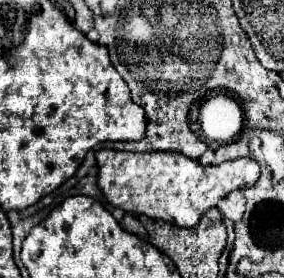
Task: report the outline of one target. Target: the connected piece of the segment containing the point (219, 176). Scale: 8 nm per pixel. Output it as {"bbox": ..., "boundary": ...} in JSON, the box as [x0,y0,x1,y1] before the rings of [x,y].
{"bbox":[97,150,259,228],"boundary":[[[99,150],[97,152],[97,166],[99,166],[99,176],[97,176],[97,186],[105,194],[105,198],[117,206],[123,208],[125,212],[137,212],[145,214],[155,220],[165,220],[165,222],[175,222],[175,226],[191,228],[199,222],[205,210],[217,206],[217,200],[225,198],[231,190],[235,188],[245,188],[257,182],[259,178],[259,164],[253,158],[235,158],[229,162],[223,162],[219,166],[203,166],[201,162],[195,162],[193,158],[187,158],[179,152],[115,152],[115,150]]]}

